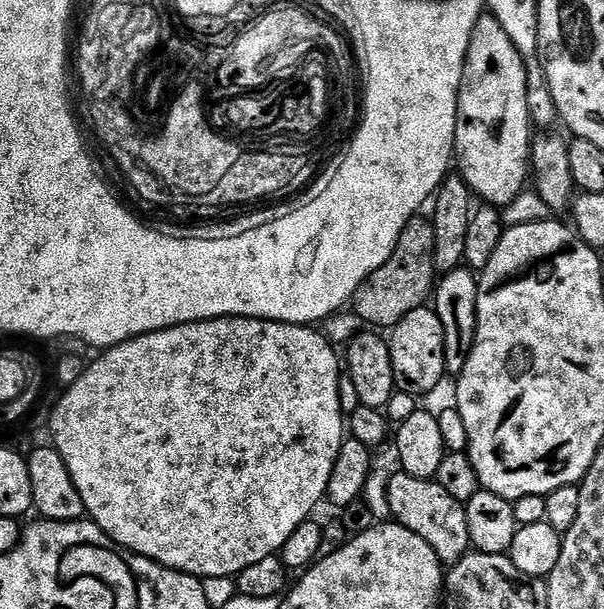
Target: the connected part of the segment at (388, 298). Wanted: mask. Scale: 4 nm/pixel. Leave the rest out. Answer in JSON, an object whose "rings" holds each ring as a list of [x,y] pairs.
{"rings":[[[422,217],[413,218],[410,223],[405,226],[403,233],[399,237],[397,247],[393,251],[387,262],[380,267],[375,276],[375,282],[381,287],[372,287],[372,282],[366,281],[361,284],[357,290],[357,294],[353,296],[352,306],[357,306],[357,315],[365,323],[370,323],[370,328],[381,329],[377,327],[389,327],[388,329],[396,328],[397,324],[401,323],[412,310],[418,310],[420,307],[426,306],[430,302],[431,292],[435,287],[434,259],[436,257],[436,241],[434,239],[434,224],[428,218]]]}

